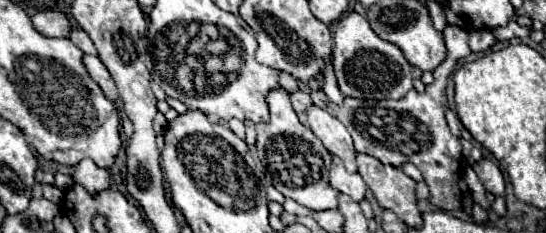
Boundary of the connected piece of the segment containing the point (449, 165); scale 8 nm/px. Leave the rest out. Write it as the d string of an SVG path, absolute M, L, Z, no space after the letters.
M449 25L445 27L443 35L447 41L447 59L439 65L439 77L435 77L435 83L427 85L425 93L417 93L415 89L411 89L399 101L373 101L373 99L345 97L343 105L339 107L337 119L351 133L357 153L373 155L381 163L393 165L393 167L413 163L417 169L421 169L425 183L431 191L429 201L443 211L455 211L455 209L461 209L461 191L457 185L461 175L459 173L461 143L457 137L451 135L445 119L445 111L447 111L445 87L447 87L447 77L455 69L457 59L471 53L471 49L469 49L465 29Z

